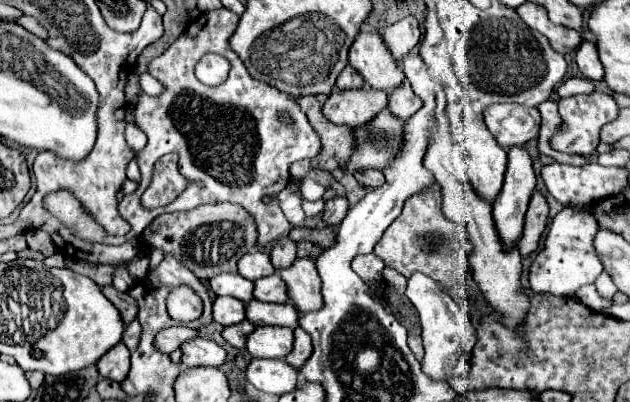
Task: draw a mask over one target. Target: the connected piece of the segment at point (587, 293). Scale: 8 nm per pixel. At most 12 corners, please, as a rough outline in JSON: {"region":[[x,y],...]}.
{"region":[[595,284],[583,286],[577,296],[595,312],[607,310],[613,300],[599,296]]}

